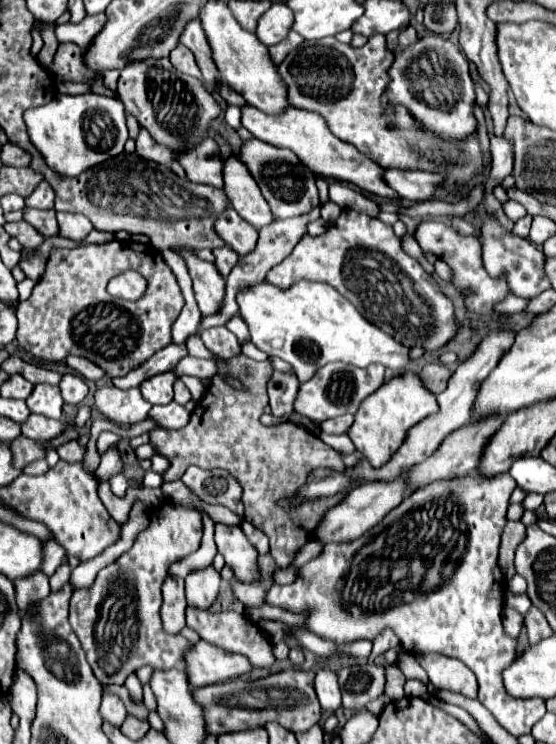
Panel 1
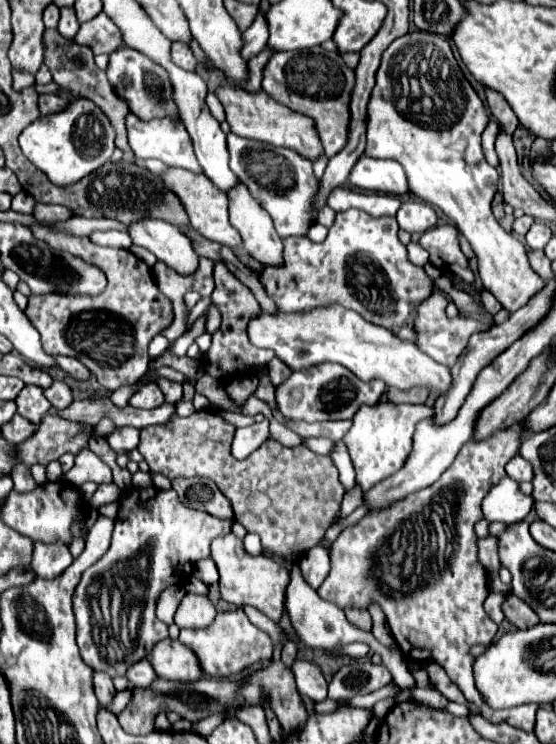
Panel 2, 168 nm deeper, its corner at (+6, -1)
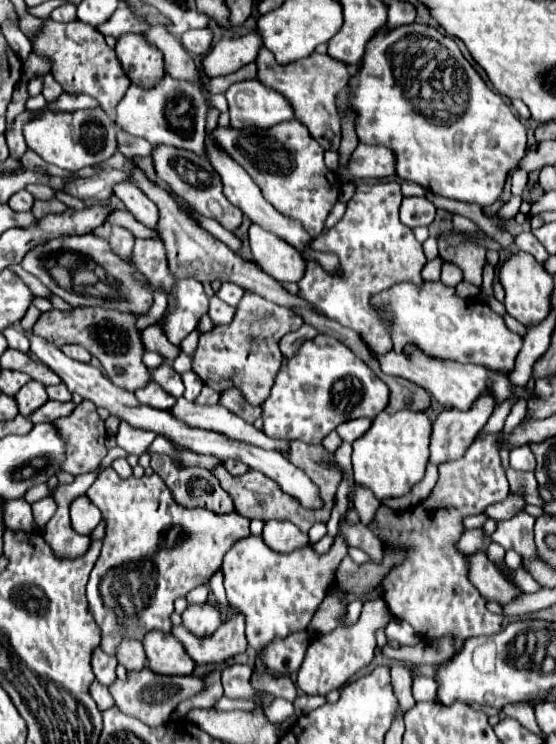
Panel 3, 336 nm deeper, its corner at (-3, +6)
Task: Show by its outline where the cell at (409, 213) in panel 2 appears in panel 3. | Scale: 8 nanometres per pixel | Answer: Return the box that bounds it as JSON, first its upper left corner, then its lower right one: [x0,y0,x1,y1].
[400,196,436,228]

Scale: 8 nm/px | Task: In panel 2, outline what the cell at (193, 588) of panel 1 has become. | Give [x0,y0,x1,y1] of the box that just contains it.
[175,593,215,627]

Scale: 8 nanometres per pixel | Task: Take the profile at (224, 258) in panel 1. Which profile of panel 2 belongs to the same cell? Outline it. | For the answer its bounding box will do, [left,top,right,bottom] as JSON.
[205,261,275,367]

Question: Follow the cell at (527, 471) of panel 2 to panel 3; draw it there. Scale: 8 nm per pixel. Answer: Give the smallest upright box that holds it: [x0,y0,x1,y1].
[510,446,536,472]

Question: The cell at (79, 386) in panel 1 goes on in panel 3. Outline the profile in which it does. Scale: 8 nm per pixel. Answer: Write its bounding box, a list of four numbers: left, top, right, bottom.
[46,384,70,402]

